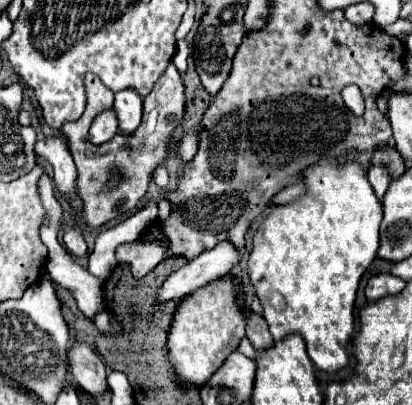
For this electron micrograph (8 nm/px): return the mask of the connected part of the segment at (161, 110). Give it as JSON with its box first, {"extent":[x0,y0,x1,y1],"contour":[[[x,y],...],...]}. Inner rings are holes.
{"extent":[62,62,186,228],"contour":[[[170,62],[164,76],[156,82],[154,92],[144,98],[144,116],[142,116],[142,122],[136,128],[136,132],[134,134],[120,132],[110,144],[96,146],[90,142],[88,130],[90,130],[94,116],[110,106],[110,90],[104,88],[104,84],[92,74],[86,74],[84,84],[86,84],[86,96],[88,96],[86,110],[76,122],[66,124],[62,128],[62,132],[70,140],[70,152],[74,156],[76,170],[78,170],[76,190],[82,200],[80,220],[88,228],[100,228],[102,224],[106,224],[110,220],[136,212],[136,206],[140,204],[142,196],[148,192],[148,184],[154,178],[154,170],[160,164],[164,164],[164,160],[166,160],[166,152],[168,152],[168,146],[172,144],[174,130],[184,122],[184,114],[186,114],[186,92],[184,90],[186,88],[184,88],[184,80],[182,80],[182,74],[178,72],[176,64]],[[112,168],[118,168],[118,172],[124,172],[124,186],[120,186],[116,192],[100,192],[100,188],[104,188],[104,180],[108,180],[108,172]]]}

